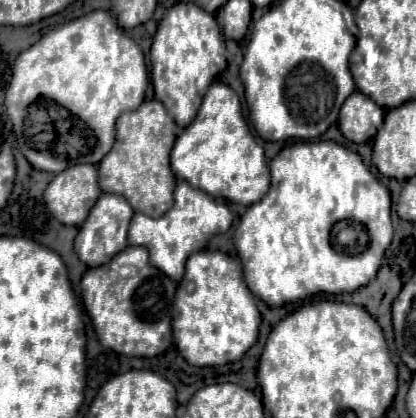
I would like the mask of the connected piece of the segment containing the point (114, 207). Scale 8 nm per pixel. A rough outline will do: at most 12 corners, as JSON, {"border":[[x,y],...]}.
{"border":[[102,194],[74,240],[102,266],[126,248],[134,216],[124,196]]}

